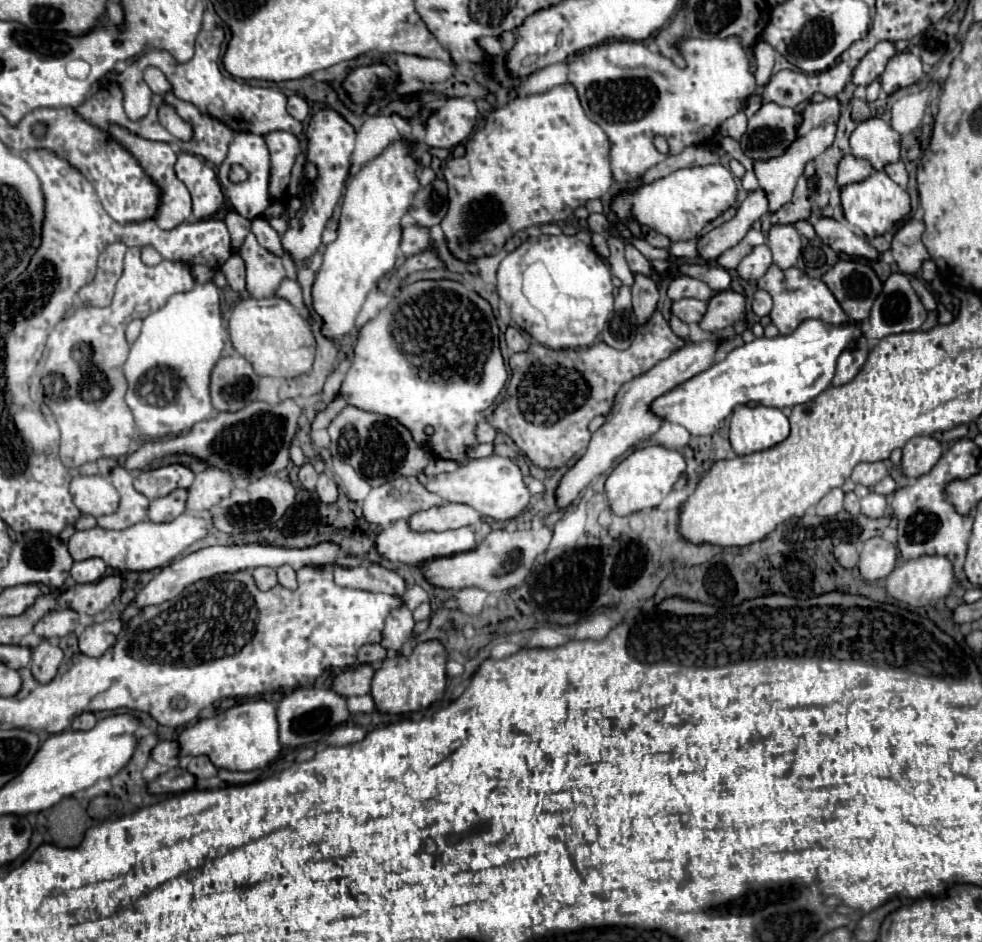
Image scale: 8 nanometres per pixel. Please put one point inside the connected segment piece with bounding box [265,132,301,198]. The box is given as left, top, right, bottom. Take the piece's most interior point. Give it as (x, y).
(284, 147)

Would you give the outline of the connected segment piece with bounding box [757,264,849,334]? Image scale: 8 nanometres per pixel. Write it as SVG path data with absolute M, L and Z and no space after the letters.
M775 264L767 270L767 274L757 282L757 286L765 292L771 294L773 298L773 310L771 310L771 322L777 326L779 334L791 334L799 322L807 320L807 318L815 318L815 320L823 320L829 324L841 324L847 322L847 314L841 310L841 306L837 304L837 300L833 298L831 290L821 282L821 280L813 280L809 276L805 276L805 272L801 272L799 268L789 268L789 270L779 270Z

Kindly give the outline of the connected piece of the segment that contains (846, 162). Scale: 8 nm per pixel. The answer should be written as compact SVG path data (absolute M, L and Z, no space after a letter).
M847 154L841 164L839 164L839 174L837 174L837 186L845 184L855 184L861 180L867 180L873 174L873 168L867 160L857 160L851 154Z

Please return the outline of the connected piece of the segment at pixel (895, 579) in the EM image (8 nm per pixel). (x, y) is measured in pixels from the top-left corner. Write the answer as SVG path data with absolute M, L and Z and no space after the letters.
M923 556L917 560L905 562L885 578L887 594L897 602L905 602L915 608L921 608L931 602L937 602L939 598L945 598L953 586L957 586L957 578L953 576L951 562L943 556Z

